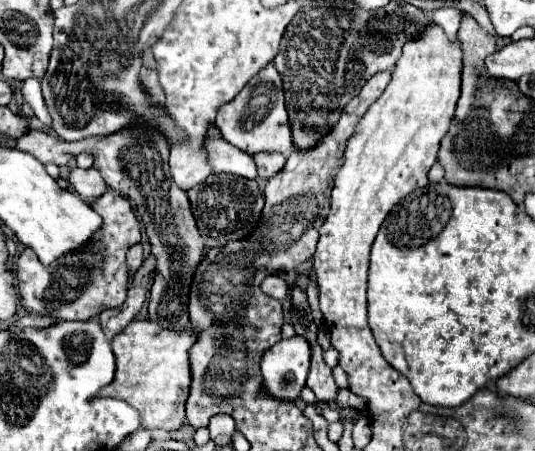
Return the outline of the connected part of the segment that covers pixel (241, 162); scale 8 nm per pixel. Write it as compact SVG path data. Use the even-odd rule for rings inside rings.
M210 127L208 135L206 135L206 151L210 155L210 161L214 163L214 171L234 173L234 175L240 175L244 179L258 177L256 163L254 163L252 155L226 143L216 127Z

